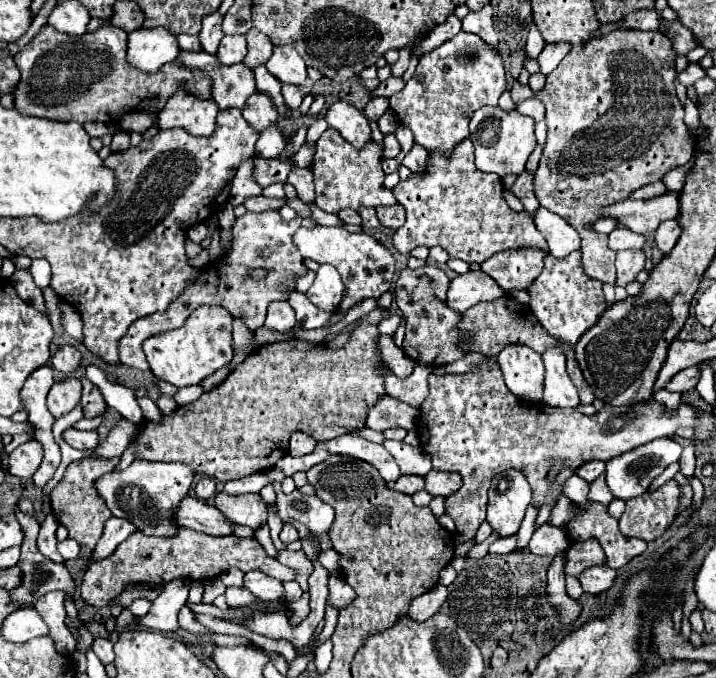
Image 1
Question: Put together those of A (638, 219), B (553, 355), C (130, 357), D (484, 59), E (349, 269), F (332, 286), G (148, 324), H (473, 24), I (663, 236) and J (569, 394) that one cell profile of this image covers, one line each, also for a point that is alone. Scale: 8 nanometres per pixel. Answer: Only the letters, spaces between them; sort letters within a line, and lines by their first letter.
A
B J
C G
D
E
F
H
I

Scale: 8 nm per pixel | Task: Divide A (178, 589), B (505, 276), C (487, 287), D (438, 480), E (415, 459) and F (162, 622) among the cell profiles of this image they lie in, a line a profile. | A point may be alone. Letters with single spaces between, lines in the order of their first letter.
A F
B
C
D
E

